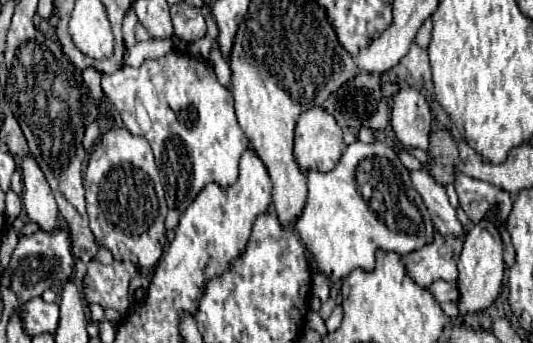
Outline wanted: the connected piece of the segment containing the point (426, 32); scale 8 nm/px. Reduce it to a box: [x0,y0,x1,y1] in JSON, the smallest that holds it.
[414,19,432,49]

